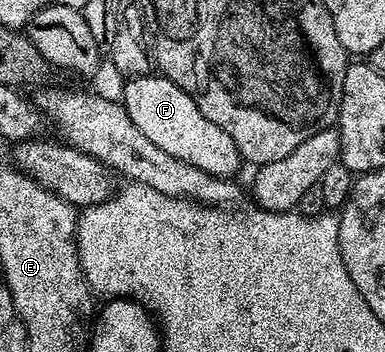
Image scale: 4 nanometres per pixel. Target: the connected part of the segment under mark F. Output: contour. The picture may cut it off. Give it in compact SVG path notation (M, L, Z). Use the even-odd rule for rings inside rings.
M160 74L135 76L124 81L125 96L123 103L127 114L131 114L131 122L159 146L159 150L167 150L171 158L179 158L191 166L199 166L212 176L226 178L236 177L237 171L243 167L243 161L235 142L231 142L231 134L223 134L215 122L207 122L195 106L195 102L175 82Z

